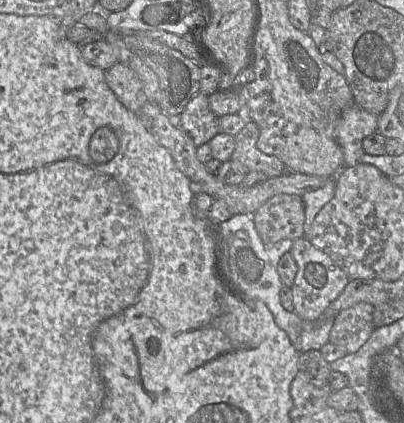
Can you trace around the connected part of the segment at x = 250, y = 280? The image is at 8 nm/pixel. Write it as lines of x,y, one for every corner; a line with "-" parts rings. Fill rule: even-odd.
233,214
228,220
219,224
221,249
219,253
218,271
225,284
239,295
261,300
271,311
276,325
284,330
291,343
299,350
299,340
303,328
303,320
293,311
283,308
279,292
283,286
277,272
281,256
290,252
293,241
283,239
273,244
265,244
260,238
252,215

